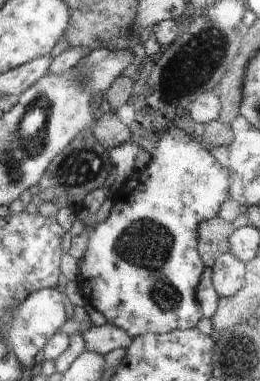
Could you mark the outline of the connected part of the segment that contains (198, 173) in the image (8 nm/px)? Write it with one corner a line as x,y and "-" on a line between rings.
181,128
166,129
145,169
136,168
123,185
125,189
119,187
109,217
95,225
93,231
87,227
89,243
84,256
78,259
80,275
76,279
87,304
101,311
107,322
123,329
131,339
141,334
195,328
203,318
195,297
203,273
197,253
197,227
219,213
221,203
229,197
229,176
221,163
197,143
194,135

